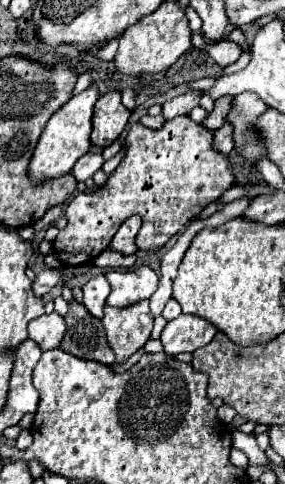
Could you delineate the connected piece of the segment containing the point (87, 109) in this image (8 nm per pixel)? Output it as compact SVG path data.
M89 85L85 91L73 95L59 111L53 113L53 117L49 119L47 127L41 133L41 139L35 147L31 165L29 165L29 175L33 181L45 181L45 179L53 179L57 175L65 175L73 169L75 161L85 155L91 147L91 117L93 117L93 107L95 101L99 99L99 89L95 85Z

